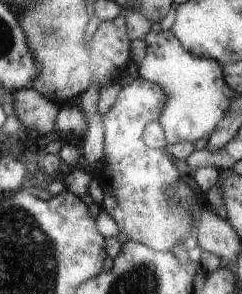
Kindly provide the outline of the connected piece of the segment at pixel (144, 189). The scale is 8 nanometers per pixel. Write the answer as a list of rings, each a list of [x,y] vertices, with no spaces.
[[[135,77],[127,86],[121,87],[113,104],[105,107],[100,115],[103,129],[102,140],[102,166],[96,174],[100,181],[103,193],[100,208],[113,218],[118,228],[117,238],[123,241],[135,241],[157,252],[169,251],[175,241],[182,242],[192,233],[190,218],[186,213],[181,213],[166,200],[164,190],[175,179],[179,179],[174,160],[163,149],[150,149],[142,141],[142,130],[153,120],[160,117],[166,96],[163,89],[155,83]]]

